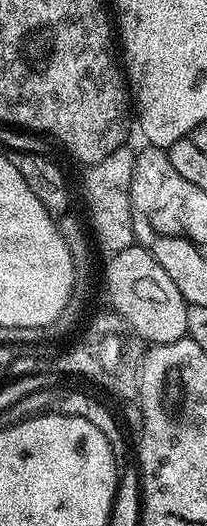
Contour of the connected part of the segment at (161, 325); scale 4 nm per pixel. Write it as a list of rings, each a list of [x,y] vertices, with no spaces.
[[[133,243],[128,249],[118,251],[116,261],[112,263],[112,269],[109,276],[111,277],[111,286],[116,304],[124,313],[128,314],[129,320],[136,325],[139,335],[152,345],[165,345],[166,343],[174,343],[178,339],[186,336],[186,311],[188,310],[188,302],[184,300],[182,291],[178,291],[178,287],[174,287],[174,279],[170,279],[170,275],[166,275],[166,271],[162,271],[162,267],[156,262],[147,249],[139,243]]]

